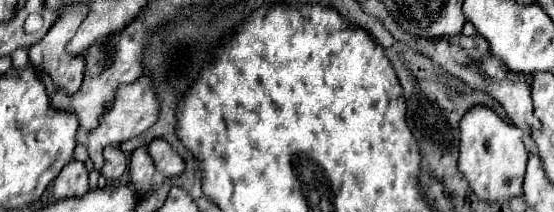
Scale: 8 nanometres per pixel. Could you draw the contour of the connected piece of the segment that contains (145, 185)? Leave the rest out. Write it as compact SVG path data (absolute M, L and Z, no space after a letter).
M137 148L131 154L131 162L129 162L129 182L133 184L133 188L139 196L145 196L151 192L153 174L155 174L155 166L153 166L153 160L149 158L147 150Z

